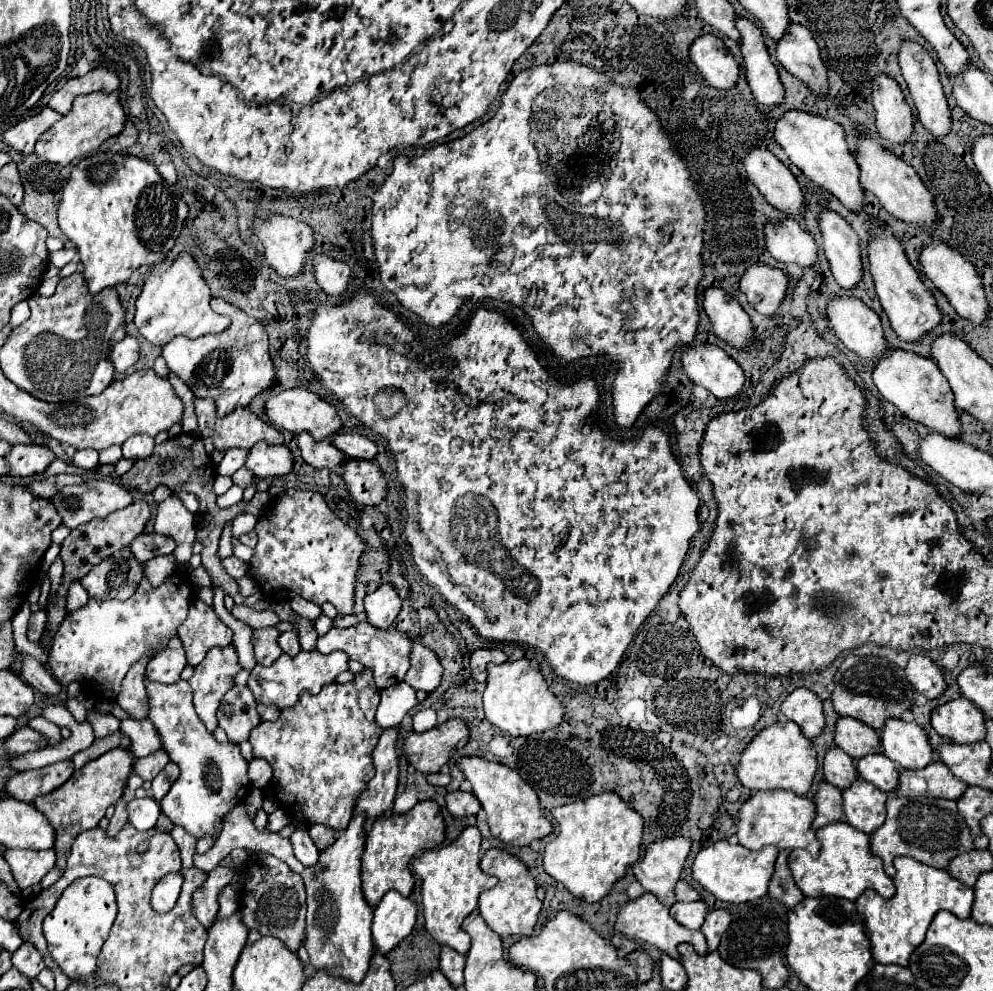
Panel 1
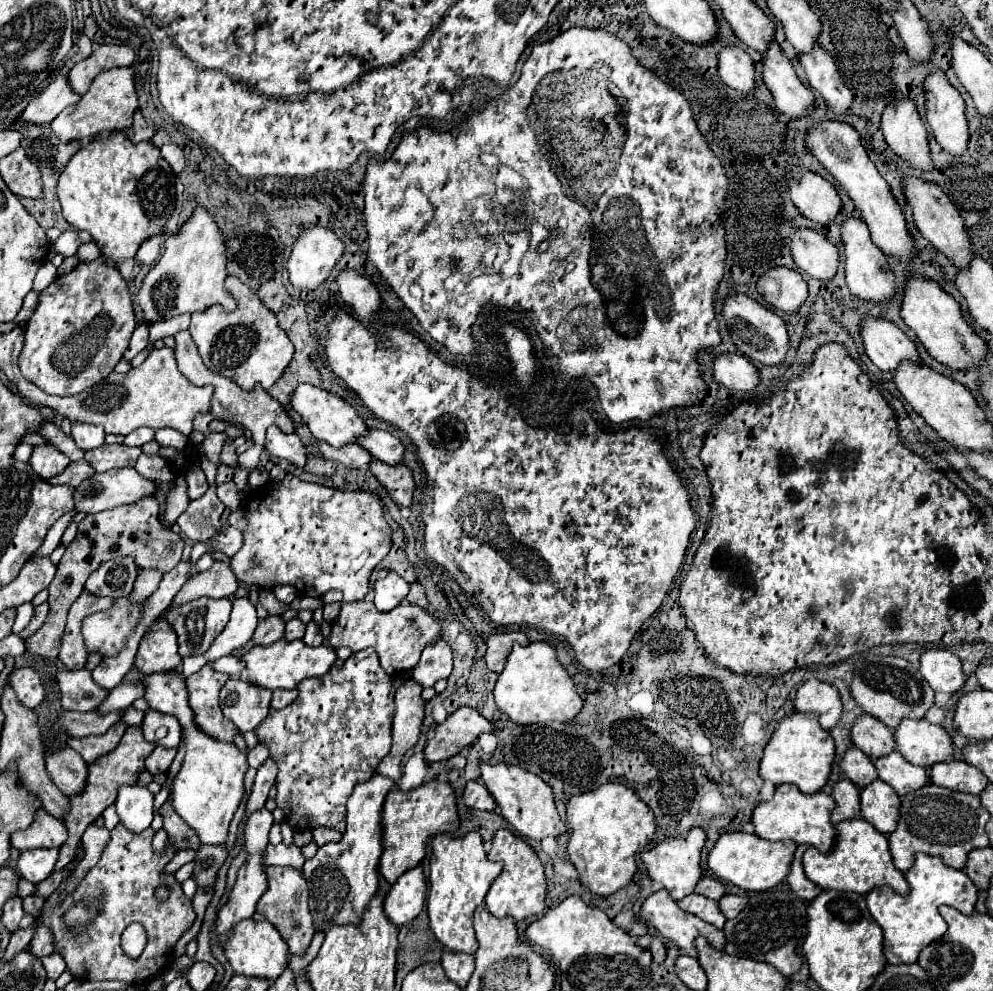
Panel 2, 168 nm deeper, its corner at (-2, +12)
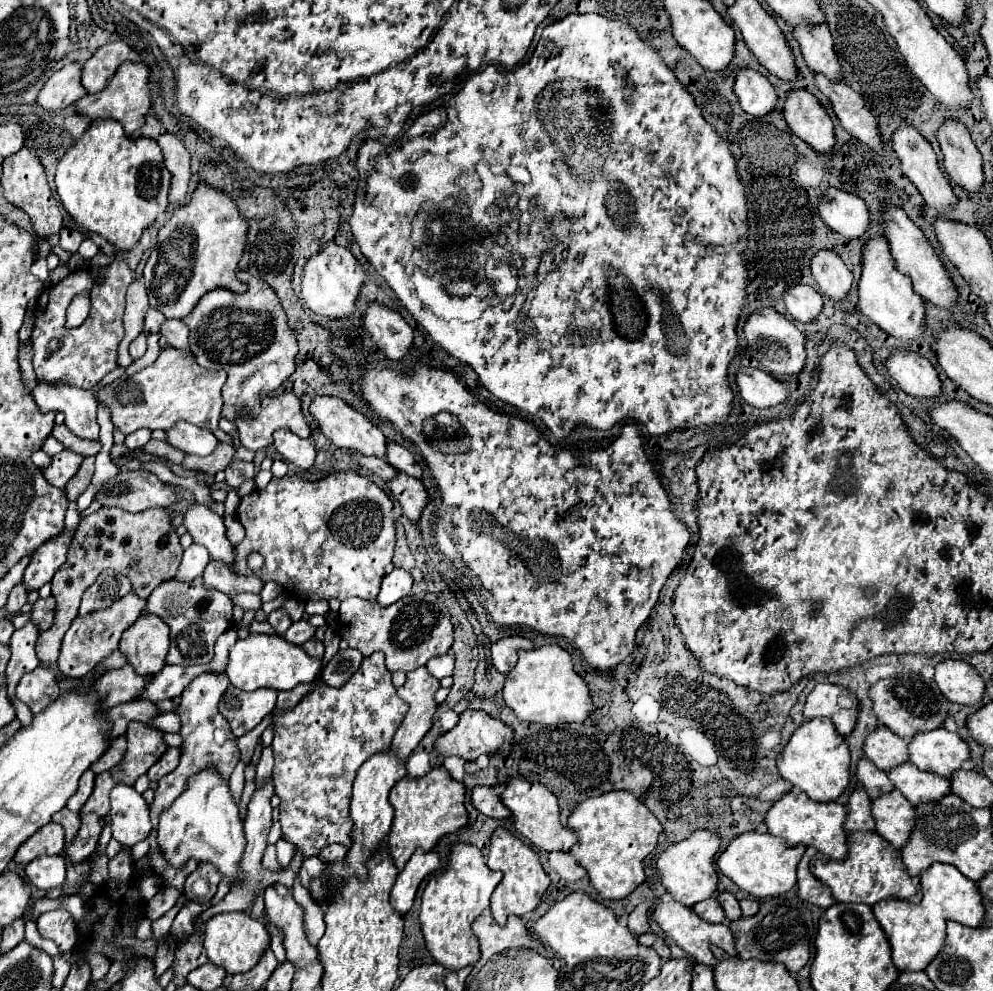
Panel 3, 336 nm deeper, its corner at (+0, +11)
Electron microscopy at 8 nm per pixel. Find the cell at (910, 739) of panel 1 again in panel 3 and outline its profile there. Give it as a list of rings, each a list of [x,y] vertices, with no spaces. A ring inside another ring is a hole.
[[[945,728],[921,732],[909,742],[911,762],[925,772],[951,778],[965,760],[971,758],[969,744]]]

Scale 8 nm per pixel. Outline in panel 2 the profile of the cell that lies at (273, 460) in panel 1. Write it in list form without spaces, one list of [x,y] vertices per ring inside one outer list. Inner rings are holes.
[[[269,427],[267,429],[265,451],[271,457],[283,457],[283,459],[291,461],[297,467],[303,467],[305,459],[307,459],[307,451],[305,451],[303,443],[299,441],[299,437],[295,433],[287,435],[281,429],[277,429],[277,427]]]

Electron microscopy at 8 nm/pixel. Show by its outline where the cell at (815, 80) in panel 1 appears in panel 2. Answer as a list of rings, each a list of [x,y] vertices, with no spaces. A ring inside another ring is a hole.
[[[815,43],[815,47],[807,55],[797,53],[797,59],[805,69],[809,85],[825,99],[825,103],[835,113],[845,113],[851,107],[853,93],[843,85],[835,61],[831,55],[827,55],[823,45]]]

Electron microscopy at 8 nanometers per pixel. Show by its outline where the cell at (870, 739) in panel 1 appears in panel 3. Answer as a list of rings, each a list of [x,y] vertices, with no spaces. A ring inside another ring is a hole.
[[[879,726],[865,740],[865,756],[879,768],[889,772],[891,768],[909,760],[907,742],[893,734],[889,728]]]

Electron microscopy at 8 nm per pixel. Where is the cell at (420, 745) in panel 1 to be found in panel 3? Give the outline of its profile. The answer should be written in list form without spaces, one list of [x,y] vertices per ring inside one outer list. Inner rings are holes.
[[[465,710],[459,724],[435,742],[439,756],[459,756],[477,760],[481,754],[495,754],[503,744],[511,744],[513,730],[497,718],[479,710]]]

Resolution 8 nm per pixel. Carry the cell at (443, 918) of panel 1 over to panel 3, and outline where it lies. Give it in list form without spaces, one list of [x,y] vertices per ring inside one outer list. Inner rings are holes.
[[[455,844],[451,848],[447,868],[429,878],[421,896],[421,930],[425,946],[435,962],[447,970],[461,970],[465,966],[473,966],[481,958],[479,942],[471,932],[471,924],[489,906],[489,898],[501,878],[501,872],[493,872],[485,866],[485,858],[479,848],[471,844]]]

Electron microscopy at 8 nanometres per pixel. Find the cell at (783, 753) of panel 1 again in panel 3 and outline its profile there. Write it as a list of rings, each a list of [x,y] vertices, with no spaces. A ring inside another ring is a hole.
[[[829,718],[809,720],[795,730],[777,758],[777,768],[785,780],[801,788],[811,800],[833,802],[845,792],[851,778],[851,754],[847,740],[835,730],[835,724]]]

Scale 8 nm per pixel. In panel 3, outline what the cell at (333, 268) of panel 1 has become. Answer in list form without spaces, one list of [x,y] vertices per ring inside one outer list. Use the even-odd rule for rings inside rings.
[[[371,304],[363,312],[363,324],[379,350],[383,350],[385,356],[393,362],[401,362],[413,346],[411,326],[403,320],[401,314],[381,304]]]

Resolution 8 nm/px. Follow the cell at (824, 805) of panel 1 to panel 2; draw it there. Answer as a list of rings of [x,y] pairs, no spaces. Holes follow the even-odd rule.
[[[849,779],[837,781],[833,785],[831,797],[835,799],[835,809],[831,811],[831,823],[861,817],[861,813],[859,813],[859,789]]]

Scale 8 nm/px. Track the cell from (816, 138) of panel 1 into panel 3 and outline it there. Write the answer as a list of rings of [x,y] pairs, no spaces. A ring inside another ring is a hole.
[[[885,208],[883,220],[885,220],[885,230],[887,230],[887,240],[889,240],[889,246],[891,246],[891,254],[897,260],[897,268],[901,268],[901,272],[911,276],[913,290],[921,298],[925,298],[927,302],[953,312],[955,306],[959,304],[959,288],[955,286],[953,278],[945,270],[943,262],[939,260],[937,252],[933,250],[929,240],[923,236],[923,232],[909,220],[909,216],[901,208]]]

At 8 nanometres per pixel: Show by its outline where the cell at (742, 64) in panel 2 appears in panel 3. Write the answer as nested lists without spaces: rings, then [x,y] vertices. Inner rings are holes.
[[[751,68],[739,70],[735,78],[735,94],[739,96],[741,108],[755,118],[777,110],[777,94],[771,82]]]

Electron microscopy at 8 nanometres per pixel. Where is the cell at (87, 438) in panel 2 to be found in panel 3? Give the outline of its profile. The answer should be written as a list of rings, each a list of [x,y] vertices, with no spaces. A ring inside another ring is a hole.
[[[35,384],[31,392],[41,412],[63,412],[65,424],[73,434],[87,440],[99,438],[99,424],[95,420],[97,400],[93,390],[73,388],[69,384]]]

